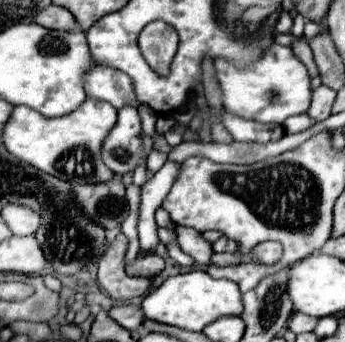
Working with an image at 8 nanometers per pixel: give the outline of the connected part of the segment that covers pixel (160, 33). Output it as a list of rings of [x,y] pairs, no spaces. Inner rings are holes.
[[[154,21],[146,25],[146,29],[140,33],[142,55],[146,57],[150,67],[160,75],[166,75],[170,71],[176,47],[178,47],[178,33],[164,21]]]

